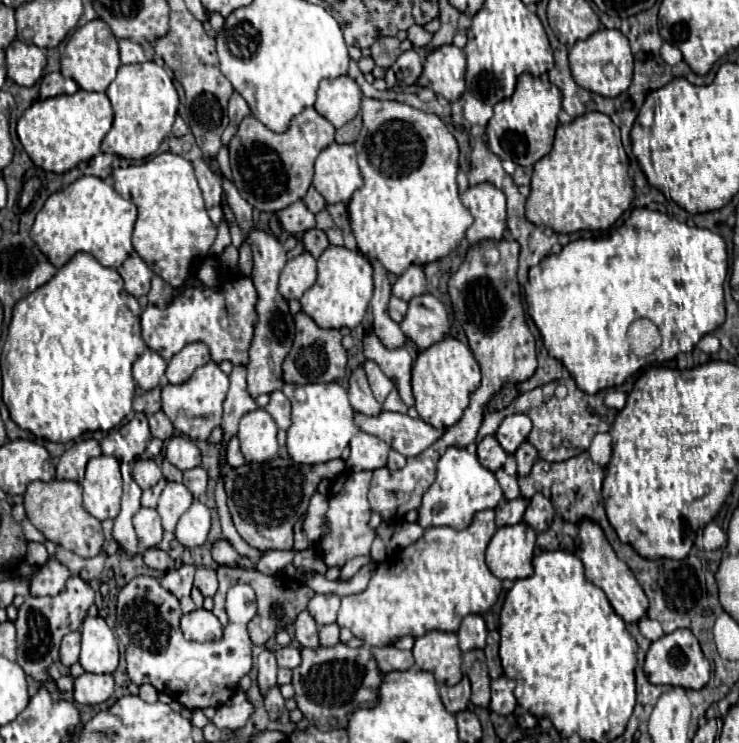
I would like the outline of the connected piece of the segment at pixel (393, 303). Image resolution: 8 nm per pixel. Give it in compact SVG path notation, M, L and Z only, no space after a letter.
M396 297L390 299L390 317L392 317L396 323L400 323L400 321L406 317L406 311L408 311L408 303L406 301L396 299Z

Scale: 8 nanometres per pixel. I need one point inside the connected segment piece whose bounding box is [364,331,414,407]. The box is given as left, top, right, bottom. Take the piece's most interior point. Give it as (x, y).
(396, 365)

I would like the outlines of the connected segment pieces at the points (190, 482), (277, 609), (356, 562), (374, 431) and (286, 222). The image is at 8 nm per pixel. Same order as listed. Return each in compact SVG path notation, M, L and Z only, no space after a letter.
M194 467L194 469L184 471L184 485L192 491L194 497L204 495L206 481L208 481L208 475L206 475L206 471L202 467Z
M222 565L222 567L218 569L218 581L220 581L220 587L218 587L216 595L214 595L214 609L212 609L212 613L220 619L222 625L228 623L226 611L224 611L224 599L226 599L226 591L230 589L230 585L242 581L242 583L252 585L252 589L256 591L258 613L256 613L256 617L252 619L252 623L248 625L248 633L250 633L250 639L252 639L254 645L266 645L266 643L276 635L278 629L282 629L282 627L290 625L290 623L294 623L296 615L298 615L300 611L306 609L310 597L314 595L314 591L312 591L308 585L304 585L304 583L300 585L298 579L288 577L286 573L268 577L268 575L264 575L264 573L256 571L256 569L242 569L242 567L228 567L228 565Z
M356 557L356 559L350 559L350 561L340 569L338 581L350 581L350 579L358 573L358 569L360 569L362 565L368 565L368 563L374 563L372 557Z
M382 411L374 417L354 413L354 421L360 431L384 439L394 451L402 453L404 457L422 453L442 435L442 429L434 429L422 419L412 419L402 413Z
M296 201L284 211L280 211L278 219L280 219L280 225L292 235L302 235L316 227L314 215L304 207L304 201Z

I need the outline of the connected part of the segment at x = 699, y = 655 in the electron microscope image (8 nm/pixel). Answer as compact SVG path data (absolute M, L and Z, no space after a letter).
M676 629L654 641L646 653L644 673L650 683L654 685L672 685L684 689L702 689L710 679L710 663L704 657L698 639L692 635L690 629Z

